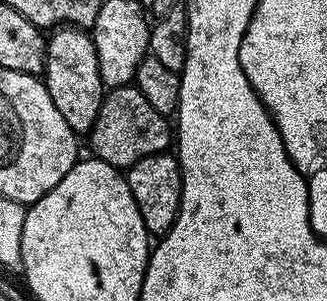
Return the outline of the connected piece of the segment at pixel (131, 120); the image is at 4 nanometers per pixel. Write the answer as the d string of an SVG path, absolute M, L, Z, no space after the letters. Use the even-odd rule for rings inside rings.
M114 87L105 94L98 121L94 121L90 132L91 154L105 159L110 165L127 169L142 157L150 157L159 151L168 151L174 143L174 131L169 120L158 109L154 109L135 87Z

